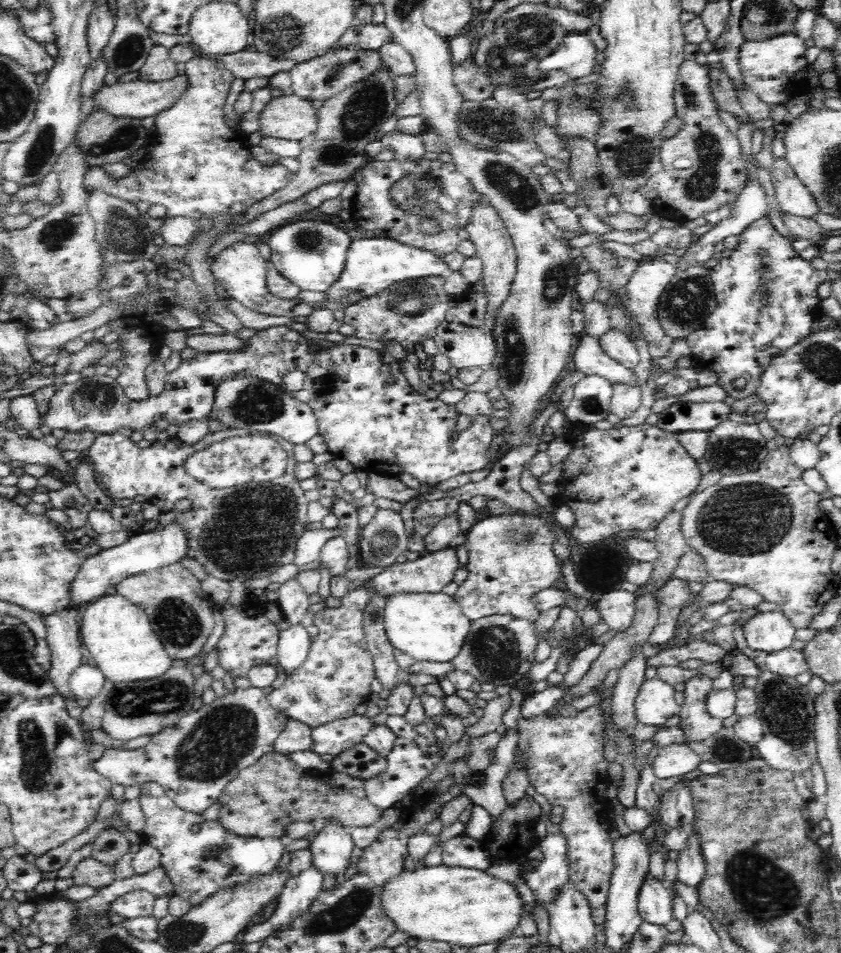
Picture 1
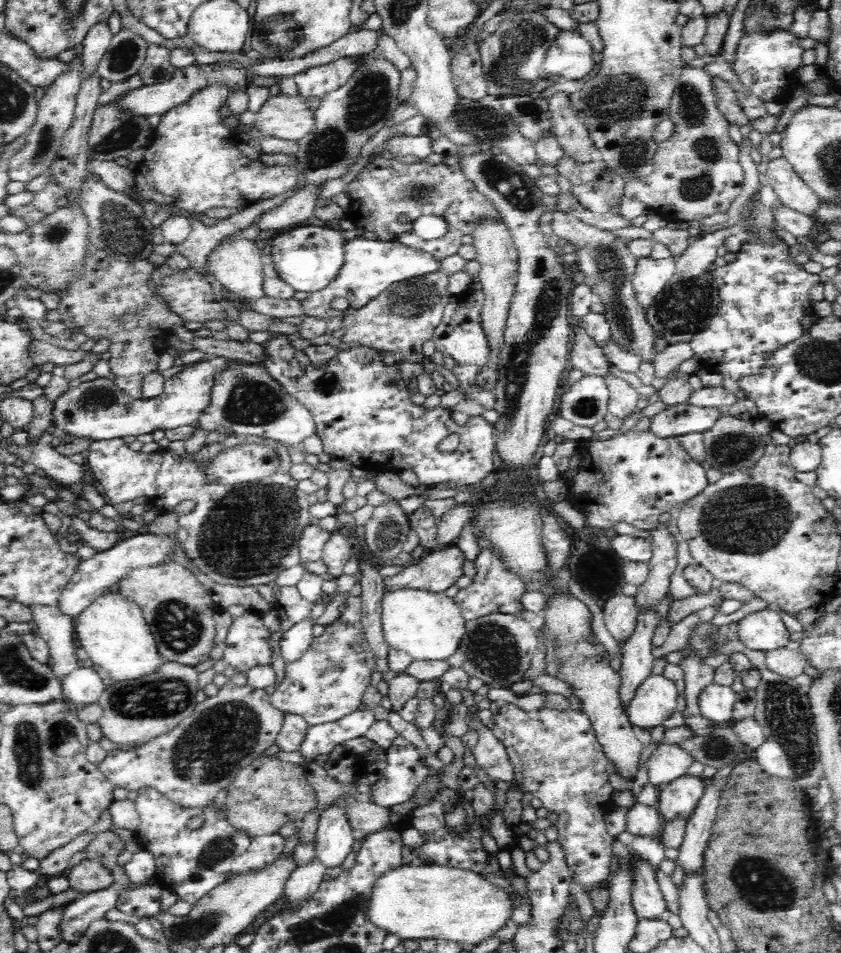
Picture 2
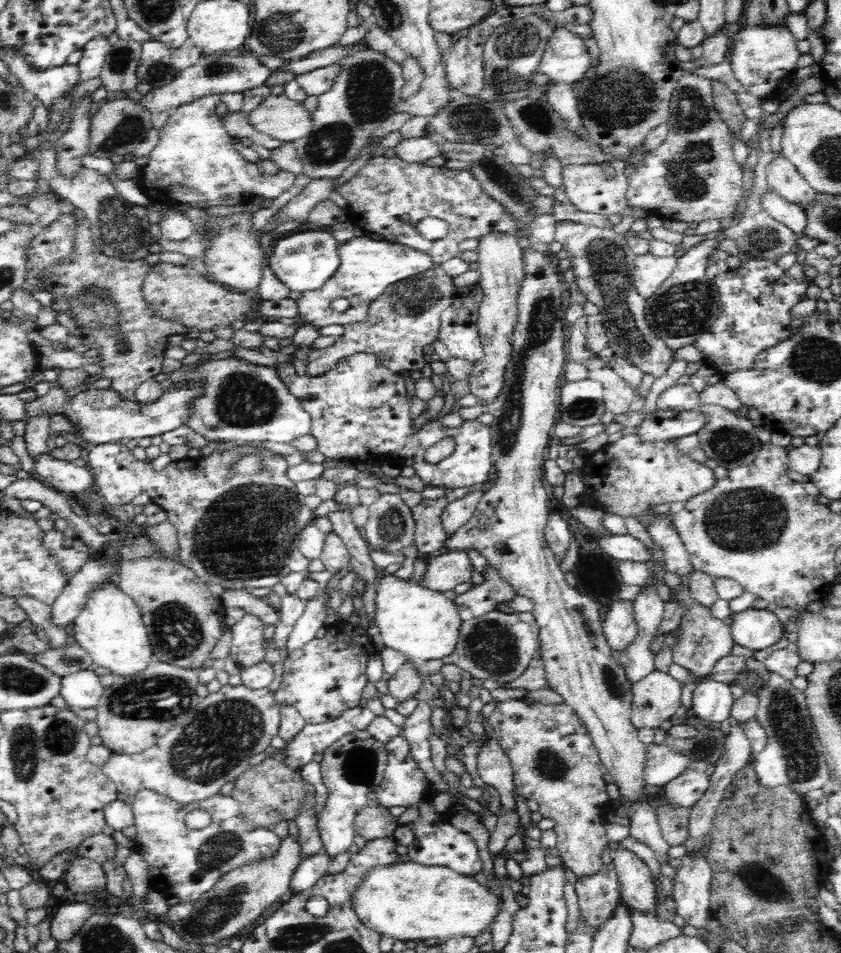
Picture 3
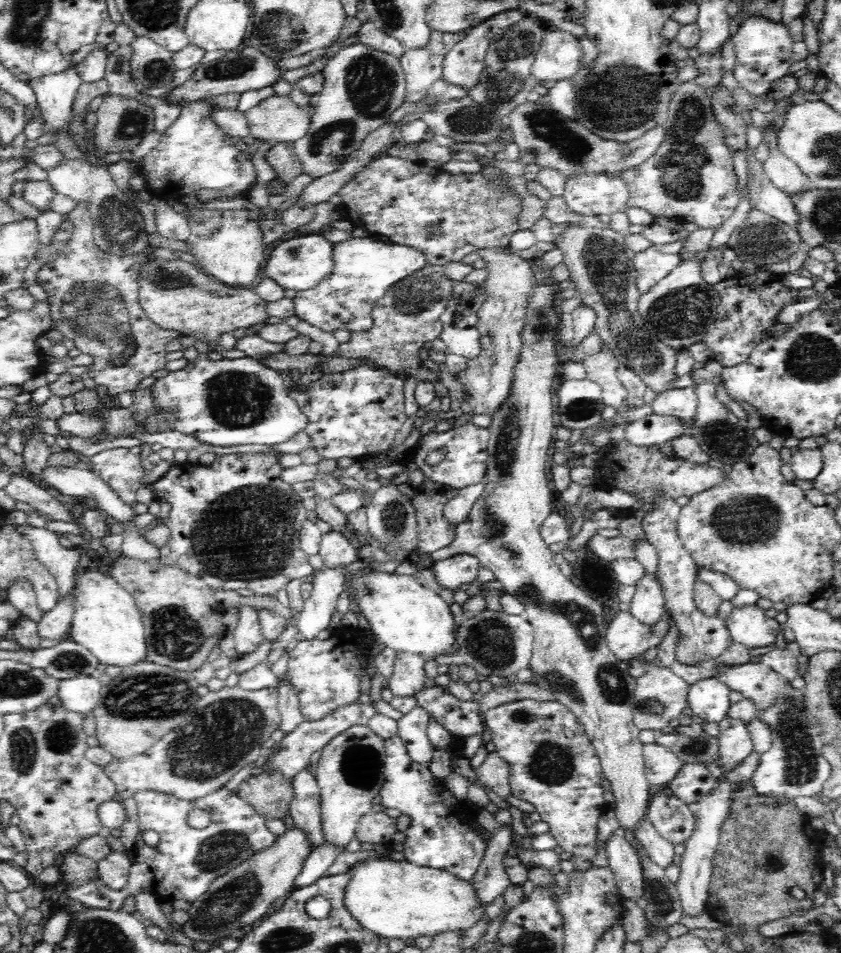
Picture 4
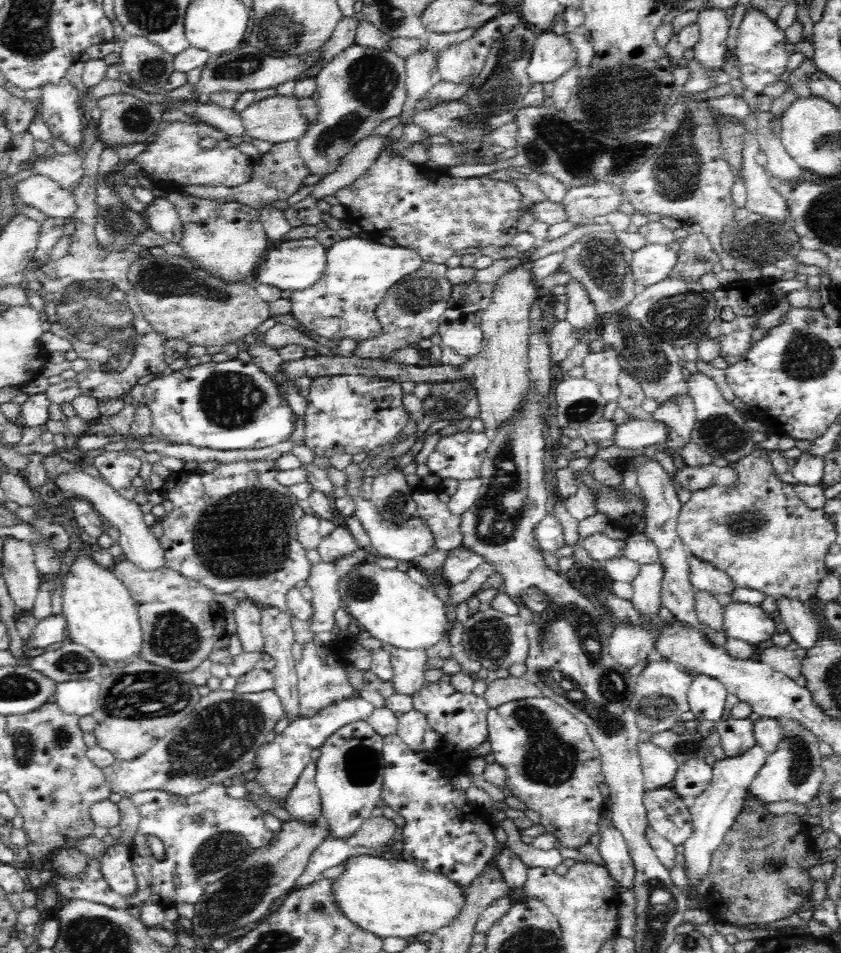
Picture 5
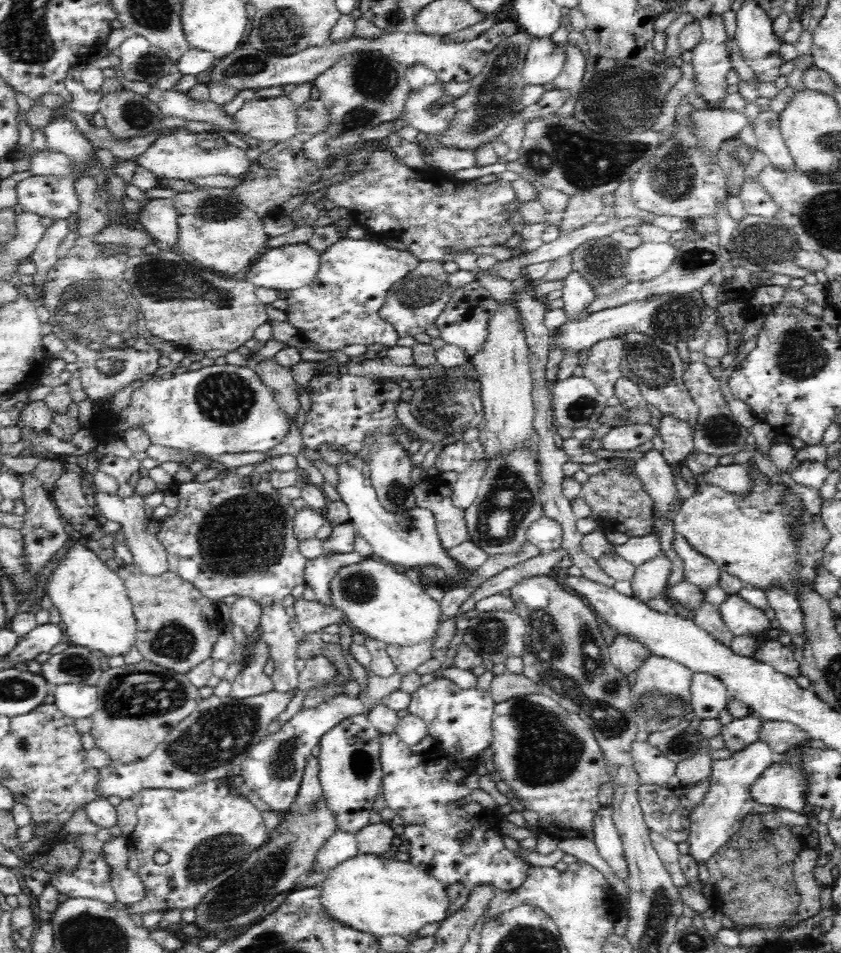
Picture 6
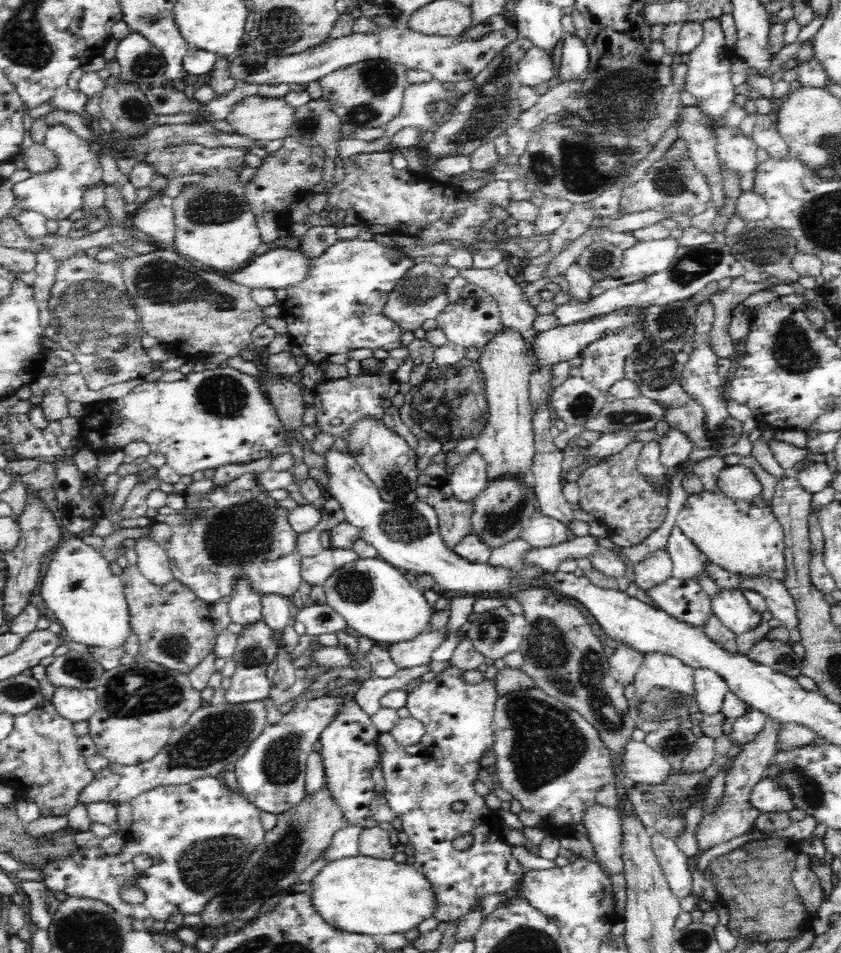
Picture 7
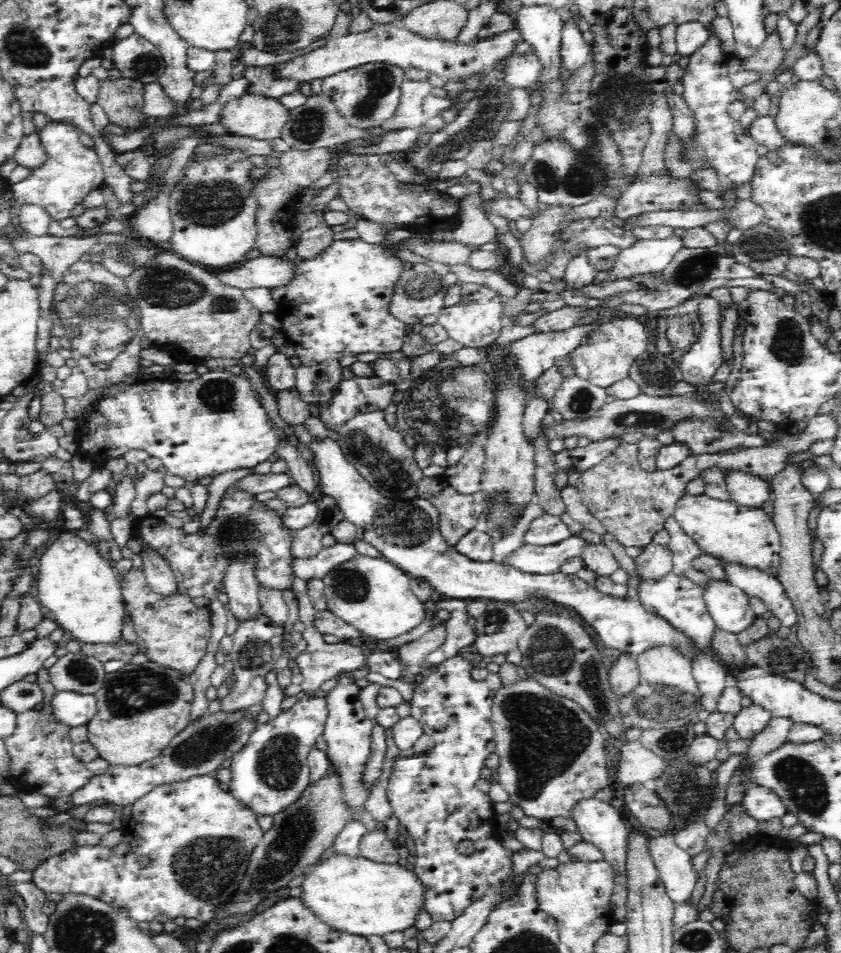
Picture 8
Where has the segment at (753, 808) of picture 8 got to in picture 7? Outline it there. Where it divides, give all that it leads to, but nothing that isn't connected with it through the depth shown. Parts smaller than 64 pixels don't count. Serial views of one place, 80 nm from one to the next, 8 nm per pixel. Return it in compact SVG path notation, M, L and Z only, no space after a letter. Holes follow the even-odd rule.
M762 777L752 788L750 794L750 805L761 813L786 811L794 809L792 804L792 793L788 789L780 788L772 777Z

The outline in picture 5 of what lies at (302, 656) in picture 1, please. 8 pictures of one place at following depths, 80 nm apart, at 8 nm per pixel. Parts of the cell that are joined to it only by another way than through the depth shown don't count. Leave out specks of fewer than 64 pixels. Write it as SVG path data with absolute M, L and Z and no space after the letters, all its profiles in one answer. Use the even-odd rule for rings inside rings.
M372 544L366 549L358 548L352 556L344 556L334 562L318 562L312 564L307 579L307 586L313 591L309 600L312 605L312 616L307 622L307 629L314 634L331 631L334 622L334 612L341 607L340 592L338 590L341 579L358 565L377 556Z

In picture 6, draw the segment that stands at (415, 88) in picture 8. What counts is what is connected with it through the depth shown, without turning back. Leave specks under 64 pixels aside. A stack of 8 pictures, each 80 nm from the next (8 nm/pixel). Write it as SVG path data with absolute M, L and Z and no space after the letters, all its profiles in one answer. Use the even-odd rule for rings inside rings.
M440 81L434 83L424 89L411 91L403 109L402 118L406 124L416 128L422 135L442 134L442 130L450 126L456 114L456 108L452 102L446 99L444 83ZM444 100L446 101L436 114L427 111L434 102Z

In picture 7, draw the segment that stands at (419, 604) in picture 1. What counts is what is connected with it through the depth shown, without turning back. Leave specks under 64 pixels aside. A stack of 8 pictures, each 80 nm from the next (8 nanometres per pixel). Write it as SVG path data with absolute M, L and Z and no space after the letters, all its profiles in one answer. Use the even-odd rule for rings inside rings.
M360 558L344 564L325 583L327 605L345 618L350 630L379 644L414 640L426 633L434 609L424 593L411 584L412 576L380 558Z

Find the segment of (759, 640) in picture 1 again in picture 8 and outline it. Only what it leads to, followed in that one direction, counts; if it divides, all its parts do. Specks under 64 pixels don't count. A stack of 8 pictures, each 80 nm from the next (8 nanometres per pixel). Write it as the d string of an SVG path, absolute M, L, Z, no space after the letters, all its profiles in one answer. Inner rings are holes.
M710 578L710 583L701 592L716 628L738 634L756 620L757 614L750 608L748 593L728 581Z

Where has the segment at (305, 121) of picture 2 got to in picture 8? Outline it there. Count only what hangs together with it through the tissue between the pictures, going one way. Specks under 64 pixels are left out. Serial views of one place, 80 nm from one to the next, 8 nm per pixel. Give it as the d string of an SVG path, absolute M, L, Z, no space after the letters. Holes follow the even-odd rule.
M244 94L224 106L219 122L230 134L274 140L282 134L282 126L288 122L288 116L290 110L279 99Z

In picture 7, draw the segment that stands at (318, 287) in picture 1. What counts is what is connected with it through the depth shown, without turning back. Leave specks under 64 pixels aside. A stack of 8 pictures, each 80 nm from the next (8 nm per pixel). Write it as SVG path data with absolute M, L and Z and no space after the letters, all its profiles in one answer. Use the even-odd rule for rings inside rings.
M300 248L270 249L255 256L244 268L223 274L238 285L278 290L296 286L308 274L313 258L304 255Z

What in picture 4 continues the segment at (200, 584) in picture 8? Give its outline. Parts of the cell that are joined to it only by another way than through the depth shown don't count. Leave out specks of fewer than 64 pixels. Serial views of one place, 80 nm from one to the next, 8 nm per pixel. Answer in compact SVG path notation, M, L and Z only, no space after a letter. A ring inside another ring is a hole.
M236 453L236 454L223 454L222 456L216 456L216 460L210 464L210 466L204 466L204 464L197 463L190 464L184 462L179 465L172 465L170 470L164 474L160 479L156 480L150 485L150 489L154 493L154 501L159 503L170 504L170 514L163 523L170 529L171 537L167 542L167 545L160 547L159 560L168 566L176 566L181 570L184 570L186 574L191 577L200 578L212 589L224 589L238 591L242 589L250 589L255 595L265 595L276 597L276 593L288 586L288 582L301 581L302 578L307 577L314 572L314 568L309 561L309 555L307 555L301 549L301 542L299 541L300 529L304 525L304 522L312 517L312 514L304 508L302 505L302 498L286 484L281 478L283 467L280 465L279 457L273 456L272 453Z

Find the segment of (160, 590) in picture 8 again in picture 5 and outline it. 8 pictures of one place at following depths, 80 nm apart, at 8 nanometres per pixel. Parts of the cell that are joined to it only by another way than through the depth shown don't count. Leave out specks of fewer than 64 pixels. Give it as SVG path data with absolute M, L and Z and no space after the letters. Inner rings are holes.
M79 468L56 476L53 482L64 494L84 497L106 520L108 525L119 530L119 545L122 548L123 554L126 555L126 558L130 562L137 564L137 566L149 572L160 570L162 566L165 566L164 549L160 546L159 539L156 539L150 532L150 526L145 524L145 515L141 511L141 506L136 504L134 500L127 500L116 492L116 490L113 490L105 481L94 478L94 476L82 472Z

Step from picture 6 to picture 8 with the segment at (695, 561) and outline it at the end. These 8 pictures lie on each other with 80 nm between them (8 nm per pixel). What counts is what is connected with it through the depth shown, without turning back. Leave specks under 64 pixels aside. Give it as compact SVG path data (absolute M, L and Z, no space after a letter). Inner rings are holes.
M670 516L664 524L670 533L670 542L667 547L673 556L672 573L681 576L692 567L692 560L701 555L701 548L683 530L674 516Z

